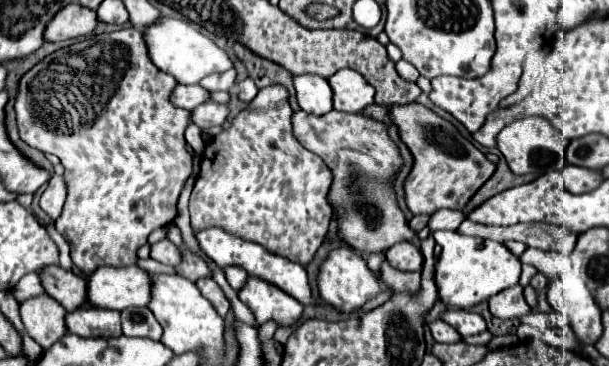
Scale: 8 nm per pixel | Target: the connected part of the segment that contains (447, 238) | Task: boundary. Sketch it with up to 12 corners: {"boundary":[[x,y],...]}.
{"boundary":[[434,232],[434,282],[452,308],[472,308],[518,284],[504,244]]}

